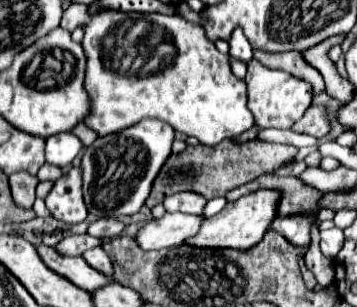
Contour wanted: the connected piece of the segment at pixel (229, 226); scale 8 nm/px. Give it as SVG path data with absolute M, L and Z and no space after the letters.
M260 188L252 194L246 194L238 198L236 202L228 202L216 216L206 218L200 232L190 238L186 244L190 246L202 246L202 248L236 248L236 250L248 250L254 246L270 228L272 220L278 216L278 204L280 204L282 192L278 188Z

